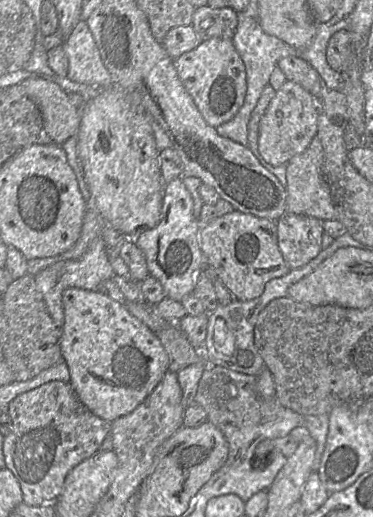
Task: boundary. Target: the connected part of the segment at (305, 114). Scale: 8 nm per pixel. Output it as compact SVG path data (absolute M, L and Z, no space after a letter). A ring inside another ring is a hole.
M287 80L276 92L260 123L259 150L263 158L273 166L280 166L305 152L317 135L318 115L314 96L301 85Z

